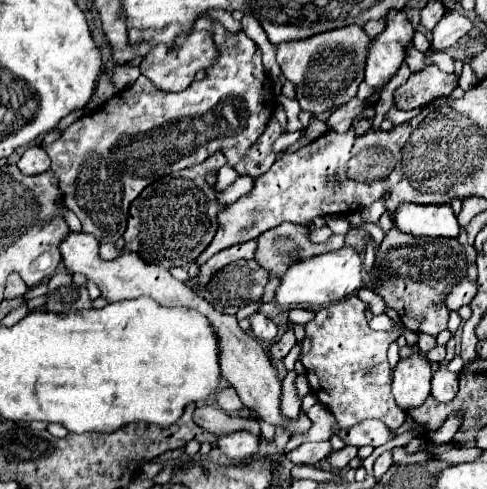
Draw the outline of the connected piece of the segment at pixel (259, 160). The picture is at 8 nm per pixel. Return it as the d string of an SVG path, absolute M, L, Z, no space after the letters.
M272 118L268 122L264 134L252 144L250 152L246 152L246 156L234 166L234 170L240 176L252 176L254 180L258 176L262 176L262 172L268 172L270 166L276 162L276 154L272 152L272 144L280 134L282 134L282 128L280 128L278 120Z

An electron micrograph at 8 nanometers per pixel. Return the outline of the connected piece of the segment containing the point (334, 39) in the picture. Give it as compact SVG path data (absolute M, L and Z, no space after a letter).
M348 24L344 28L320 32L306 40L278 44L278 64L282 74L294 84L300 108L312 116L322 116L350 102L364 80L366 48L370 48L370 40L372 38L364 32L364 26Z

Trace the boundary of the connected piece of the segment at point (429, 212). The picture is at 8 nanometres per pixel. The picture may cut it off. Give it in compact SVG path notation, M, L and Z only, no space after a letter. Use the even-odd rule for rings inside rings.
M402 204L392 216L394 216L396 228L412 236L432 236L432 238L434 236L446 236L446 238L460 236L460 226L450 204L440 204L440 206Z

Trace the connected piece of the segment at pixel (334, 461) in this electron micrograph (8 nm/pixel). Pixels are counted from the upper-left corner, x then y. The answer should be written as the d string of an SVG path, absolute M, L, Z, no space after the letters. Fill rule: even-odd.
M344 446L342 450L334 450L332 454L328 454L326 460L330 462L332 468L342 470L342 468L346 468L346 464L348 464L352 458L356 458L356 452L358 452L356 446Z

